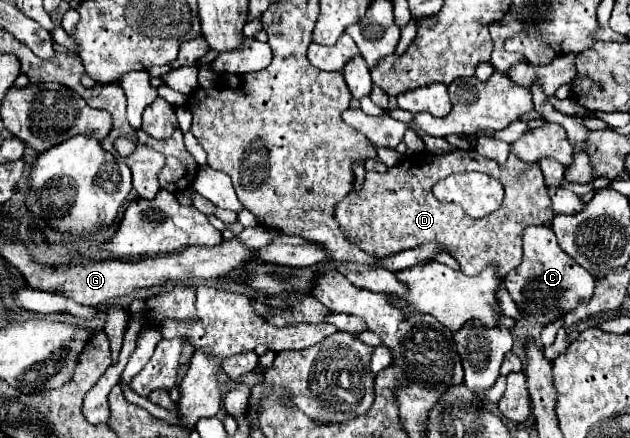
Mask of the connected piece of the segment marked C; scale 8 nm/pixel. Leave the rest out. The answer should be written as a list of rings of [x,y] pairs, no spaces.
[[[527,226],[523,230],[523,260],[505,276],[505,288],[527,320],[547,326],[575,310],[579,302],[589,300],[593,296],[595,282],[591,272],[577,266],[577,262],[557,246],[557,238],[549,226]]]

